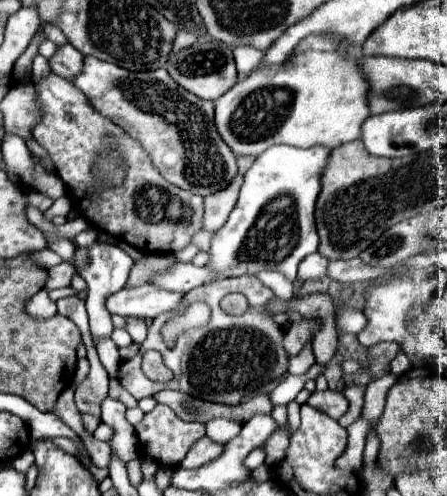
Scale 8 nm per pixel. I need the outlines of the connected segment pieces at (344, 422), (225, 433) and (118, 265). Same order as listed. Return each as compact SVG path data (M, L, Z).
M347 387L343 391L343 395L349 399L349 411L345 413L345 417L339 419L341 427L349 427L357 415L361 413L361 407L363 407L363 393L365 393L365 387Z
M213 419L207 423L207 437L219 445L225 445L229 439L233 439L239 433L241 425L237 425L235 421L227 421L227 419Z
M93 243L91 249L83 249L83 247L77 247L75 251L75 259L73 259L73 265L79 269L79 275L87 281L87 313L89 313L89 327L91 327L91 337L93 337L93 343L99 339L99 337L105 337L105 335L111 335L113 331L113 323L111 323L111 315L109 311L105 309L105 299L109 295L113 295L115 291L123 289L127 285L127 279L129 279L129 271L133 267L133 259L117 245L105 245L105 243Z

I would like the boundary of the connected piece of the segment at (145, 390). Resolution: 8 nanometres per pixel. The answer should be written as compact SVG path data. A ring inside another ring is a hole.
M251 275L223 279L223 281L217 281L213 285L191 289L187 295L183 295L183 299L177 305L177 309L173 311L173 315L177 315L181 309L185 309L189 305L189 301L203 301L211 307L209 325L203 329L187 331L185 335L179 337L177 347L167 349L163 345L163 339L161 339L161 327L169 319L169 313L157 315L149 327L147 339L143 341L139 353L129 361L119 363L113 379L123 389L127 389L137 401L143 397L151 397L151 395L159 393L161 389L175 389L175 391L189 393L189 395L203 399L203 401L213 401L213 403L223 403L223 405L241 403L245 397L253 395L263 385L267 385L275 379L281 379L287 373L289 355L285 353L285 347L283 347L285 329L279 323L275 323L273 315L267 311L267 305L273 299L275 299L275 293L267 285L263 285L257 277L251 277ZM231 291L243 293L249 297L249 309L241 317L227 315L219 307L221 299ZM149 349L163 353L163 361L173 371L171 381L157 383L157 381L151 381L143 375L141 355Z

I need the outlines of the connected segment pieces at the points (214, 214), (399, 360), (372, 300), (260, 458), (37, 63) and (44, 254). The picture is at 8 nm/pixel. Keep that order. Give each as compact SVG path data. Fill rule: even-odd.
M237 175L227 189L217 191L205 199L205 213L203 213L203 225L201 225L205 231L217 231L225 225L229 213L237 203L241 181L243 177Z
M399 349L399 355L393 359L393 363L391 363L391 373L393 375L403 375L407 369L411 369L411 361L407 361L407 355L405 355L405 351L403 349Z
M393 279L387 285L379 285L367 291L367 305L363 309L365 317L367 317L367 326L358 333L357 338L362 346L369 348L381 341L397 341L399 345L405 345L405 351L409 355L409 359L415 365L415 339L413 335L407 331L405 327L405 315L410 312L411 305L417 299L413 296L413 283L411 279Z
M263 448L255 449L252 451L245 459L244 465L250 471L256 469L265 463L266 454L263 451Z
M35 55L35 59L33 59L33 79L39 79L39 77L43 77L49 71L51 69L49 69L47 59L43 55Z
M49 249L31 253L31 260L35 265L49 269L63 262L61 257Z

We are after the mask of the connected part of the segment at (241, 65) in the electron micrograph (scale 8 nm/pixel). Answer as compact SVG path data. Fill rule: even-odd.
M235 47L233 55L235 55L237 71L241 71L241 73L253 71L263 59L263 53L259 49L253 49L253 47Z

